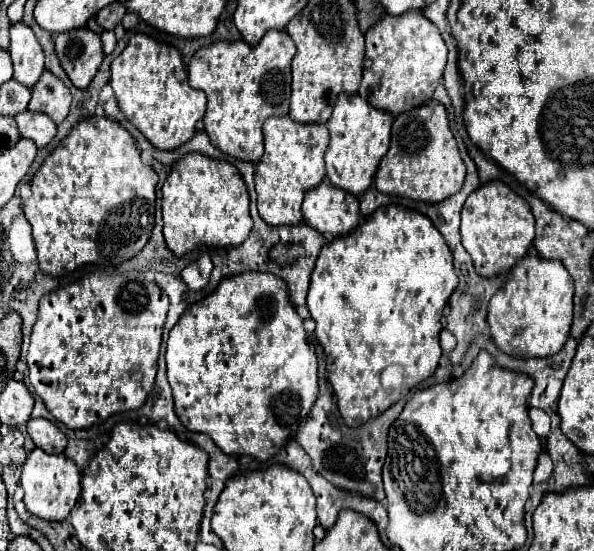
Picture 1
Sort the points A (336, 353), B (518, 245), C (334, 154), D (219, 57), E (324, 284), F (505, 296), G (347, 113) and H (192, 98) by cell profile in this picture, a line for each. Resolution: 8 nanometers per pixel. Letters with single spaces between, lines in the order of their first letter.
A E
B
C G
D
F
H

